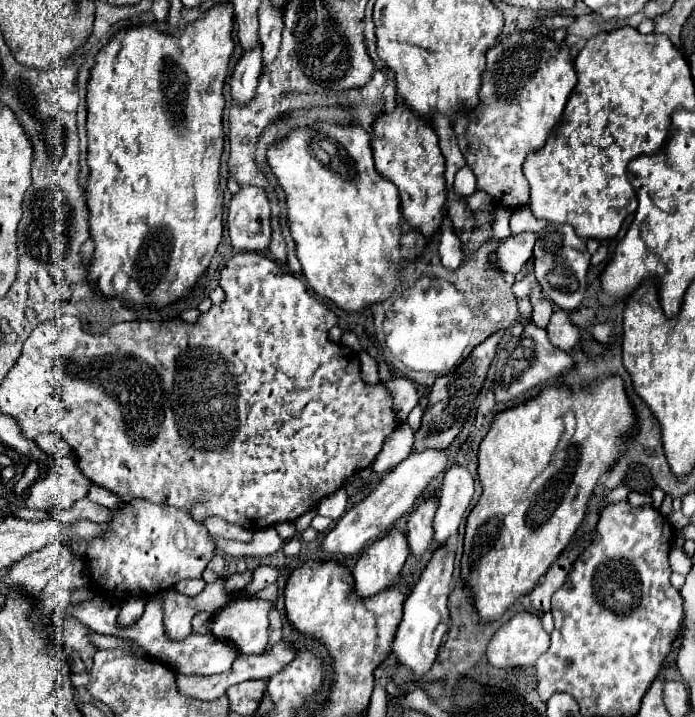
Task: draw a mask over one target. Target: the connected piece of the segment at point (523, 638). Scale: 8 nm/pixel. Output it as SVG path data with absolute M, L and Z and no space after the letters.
M531 612L515 614L507 624L503 624L487 646L487 660L495 668L509 666L535 666L537 658L549 648L549 634L541 626L541 618Z

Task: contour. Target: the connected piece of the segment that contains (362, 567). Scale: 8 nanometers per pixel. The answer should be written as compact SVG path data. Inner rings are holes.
M393 528L383 540L371 544L353 568L355 590L359 596L373 596L395 584L407 556L409 544L401 528Z

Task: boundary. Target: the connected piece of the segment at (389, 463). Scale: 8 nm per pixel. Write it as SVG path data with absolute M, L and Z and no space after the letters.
M397 424L397 428L385 438L383 450L373 462L375 472L389 472L393 470L399 462L403 462L411 454L413 446L413 432L407 428L407 424Z

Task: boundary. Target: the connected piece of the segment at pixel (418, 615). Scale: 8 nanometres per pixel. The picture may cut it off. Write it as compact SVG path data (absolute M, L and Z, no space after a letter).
M445 546L437 548L433 552L433 558L421 572L417 584L413 586L411 596L405 600L403 608L403 620L395 632L393 644L391 644L391 654L397 658L399 664L403 664L407 670L411 670L417 678L423 678L429 668L433 666L437 658L439 644L449 630L449 610L447 610L447 600L449 600L449 584L451 584L451 574L453 574L453 552L449 552Z

